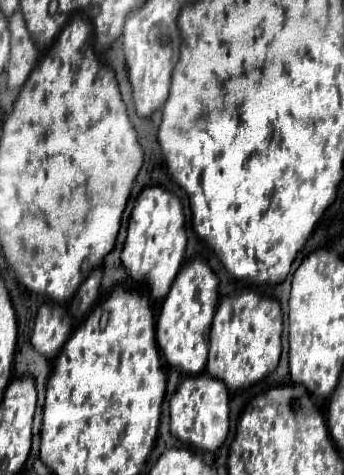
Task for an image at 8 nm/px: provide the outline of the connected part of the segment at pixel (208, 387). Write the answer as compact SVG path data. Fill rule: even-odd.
M208 373L186 377L170 401L170 433L184 443L192 443L194 447L216 453L230 431L228 401L230 395L222 381L210 377Z

